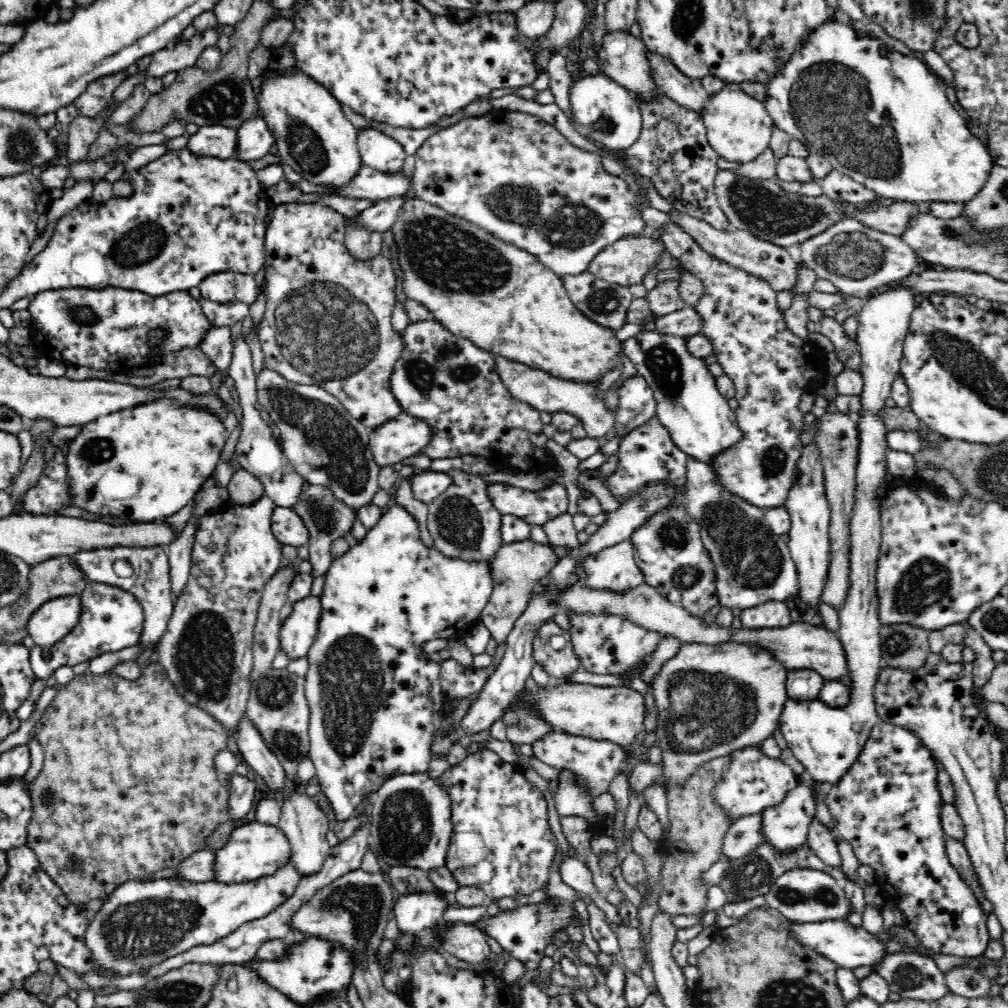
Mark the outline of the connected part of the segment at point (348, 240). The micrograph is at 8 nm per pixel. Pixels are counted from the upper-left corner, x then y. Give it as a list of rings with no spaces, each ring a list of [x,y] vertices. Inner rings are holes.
[[[348,226],[345,231],[345,247],[354,261],[368,263],[385,254],[382,250],[384,234],[362,230],[357,226]]]

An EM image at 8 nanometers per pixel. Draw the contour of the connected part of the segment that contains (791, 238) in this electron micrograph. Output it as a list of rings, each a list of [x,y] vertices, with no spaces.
[[[719,170],[713,184],[717,201],[732,228],[748,231],[760,240],[788,247],[804,242],[850,214],[845,201],[836,201],[827,196],[798,195],[782,191],[773,180],[752,182],[740,178],[734,171]]]

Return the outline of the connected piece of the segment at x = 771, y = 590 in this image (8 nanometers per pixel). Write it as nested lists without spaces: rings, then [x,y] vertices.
[[[692,457],[687,462],[686,487],[684,509],[700,527],[700,541],[714,565],[715,585],[722,606],[746,610],[762,602],[782,602],[789,596],[798,596],[795,564],[787,544],[770,529],[764,509],[729,492],[710,465],[694,461]]]

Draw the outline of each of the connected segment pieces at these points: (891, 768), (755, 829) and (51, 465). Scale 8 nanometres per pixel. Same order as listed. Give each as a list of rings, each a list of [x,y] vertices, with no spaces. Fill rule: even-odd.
[[[879,720],[870,733],[858,762],[838,784],[826,790],[825,803],[835,822],[836,834],[851,846],[860,863],[874,870],[877,886],[886,898],[895,900],[904,914],[904,924],[916,933],[923,947],[934,954],[960,958],[984,956],[991,941],[987,914],[945,853],[946,836],[940,822],[943,800],[936,787],[936,761],[922,741],[904,728]]]
[[[761,815],[744,816],[732,821],[726,829],[722,844],[720,862],[742,858],[764,843],[760,834]]]
[[[67,445],[46,464],[39,482],[27,493],[25,513],[46,515],[66,508],[70,496],[70,486],[66,485],[66,451]]]

